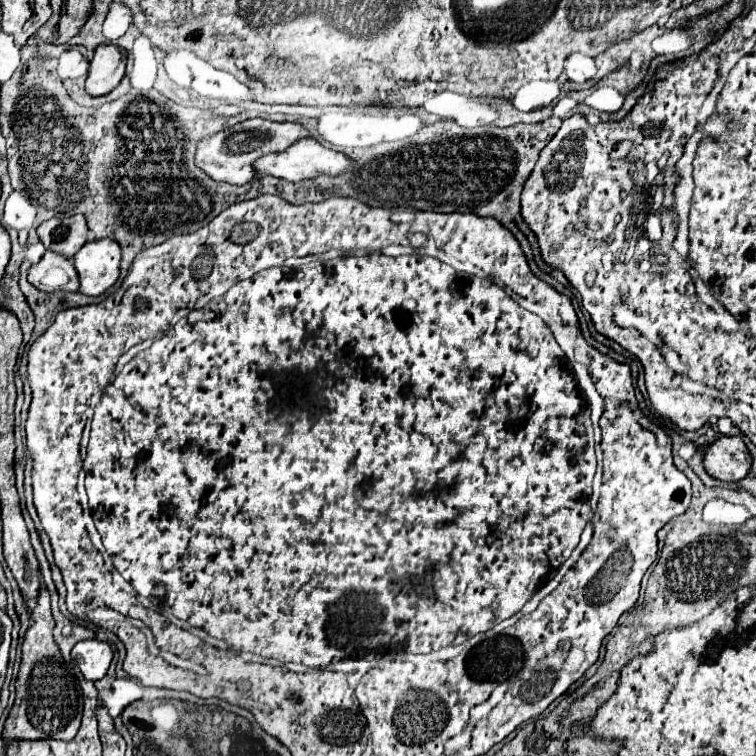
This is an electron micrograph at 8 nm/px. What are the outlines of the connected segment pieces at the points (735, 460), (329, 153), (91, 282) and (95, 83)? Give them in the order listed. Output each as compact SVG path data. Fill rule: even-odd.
M722 436L706 448L702 464L712 478L724 482L738 482L748 474L752 458L740 438Z
M302 138L298 142L294 142L294 146L288 146L286 150L282 150L282 154L266 154L262 158L258 158L258 162L254 162L254 170L258 176L274 176L274 178L282 178L288 182L300 182L304 178L316 178L320 174L330 174L330 176L338 176L342 172L346 172L346 168L350 168L350 158L344 156L342 152L330 150L324 144L316 142L314 138Z
M112 238L86 242L74 256L74 268L80 278L80 292L102 296L120 276L122 250Z
M98 46L94 50L94 58L88 68L88 78L86 78L86 92L90 96L104 96L112 92L126 70L126 50L118 46Z

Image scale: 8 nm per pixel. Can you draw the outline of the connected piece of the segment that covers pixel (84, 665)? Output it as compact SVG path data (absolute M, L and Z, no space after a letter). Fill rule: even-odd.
M82 640L72 650L72 660L80 668L86 680L96 682L106 676L106 670L112 662L112 650L108 642L100 640Z

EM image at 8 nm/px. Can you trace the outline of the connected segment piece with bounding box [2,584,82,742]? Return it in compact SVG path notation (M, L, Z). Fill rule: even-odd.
M42 584L38 602L32 610L34 626L28 628L22 644L22 662L16 678L16 702L4 722L4 742L12 740L72 740L82 718L82 690L76 674L70 674L66 662L54 642L54 616L50 612L50 596Z

